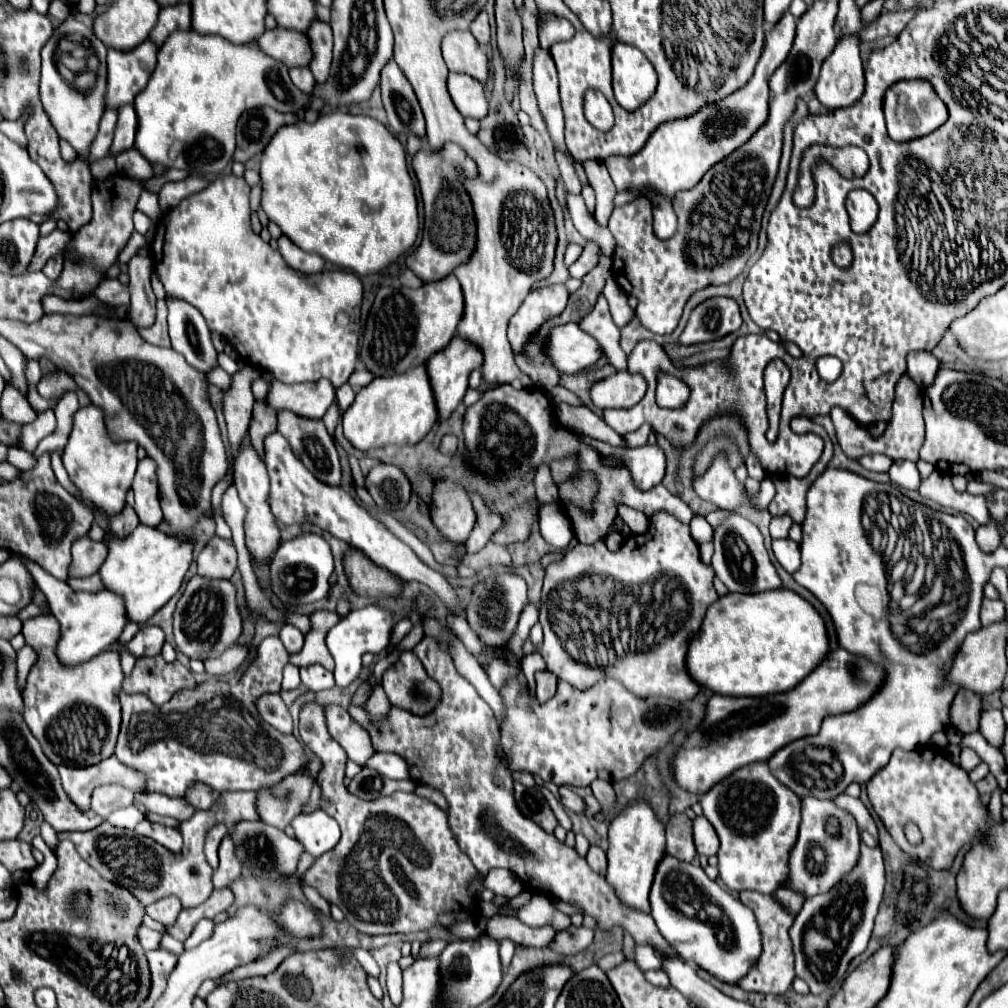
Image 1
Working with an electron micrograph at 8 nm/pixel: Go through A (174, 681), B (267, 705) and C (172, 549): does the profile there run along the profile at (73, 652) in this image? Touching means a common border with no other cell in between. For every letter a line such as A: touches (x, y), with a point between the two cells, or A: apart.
A: apart
B: apart
C: touches (121, 597)

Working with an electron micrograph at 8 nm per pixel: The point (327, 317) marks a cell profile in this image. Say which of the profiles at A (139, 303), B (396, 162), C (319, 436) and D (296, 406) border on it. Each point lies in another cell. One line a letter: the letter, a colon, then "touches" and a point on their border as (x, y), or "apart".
A: touches (152, 257)
B: touches (346, 270)
C: apart
D: touches (305, 382)

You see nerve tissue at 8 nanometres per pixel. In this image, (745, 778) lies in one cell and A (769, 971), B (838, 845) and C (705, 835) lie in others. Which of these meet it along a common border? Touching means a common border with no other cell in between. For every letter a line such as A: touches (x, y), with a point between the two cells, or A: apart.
A: touches (755, 891)
B: touches (794, 843)
C: touches (715, 831)

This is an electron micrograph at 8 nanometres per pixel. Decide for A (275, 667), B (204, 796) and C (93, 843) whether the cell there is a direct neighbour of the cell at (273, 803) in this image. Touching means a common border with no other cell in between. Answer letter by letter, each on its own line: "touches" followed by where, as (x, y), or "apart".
A: touches (282, 779)
B: apart
C: touches (256, 806)

